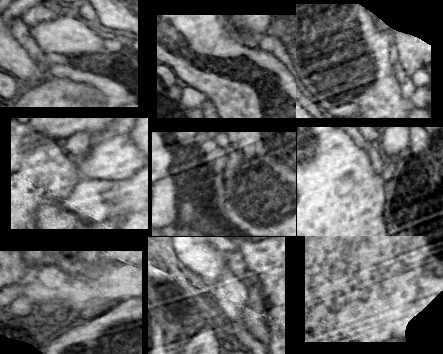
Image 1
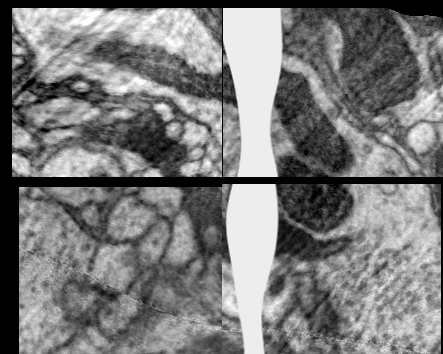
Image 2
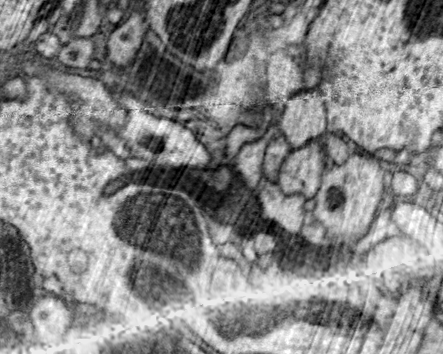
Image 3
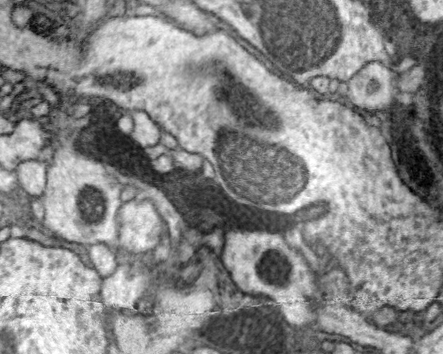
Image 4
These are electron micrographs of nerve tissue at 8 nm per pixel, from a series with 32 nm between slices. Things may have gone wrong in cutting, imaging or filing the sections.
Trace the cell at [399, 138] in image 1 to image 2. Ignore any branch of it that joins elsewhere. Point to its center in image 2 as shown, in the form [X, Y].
[420, 138]

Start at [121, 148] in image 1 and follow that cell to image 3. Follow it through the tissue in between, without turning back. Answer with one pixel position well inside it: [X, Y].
[304, 171]

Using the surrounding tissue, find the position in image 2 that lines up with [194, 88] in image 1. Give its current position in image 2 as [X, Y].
[194, 121]

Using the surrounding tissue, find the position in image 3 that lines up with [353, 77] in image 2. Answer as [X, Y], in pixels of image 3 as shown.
[175, 353]

